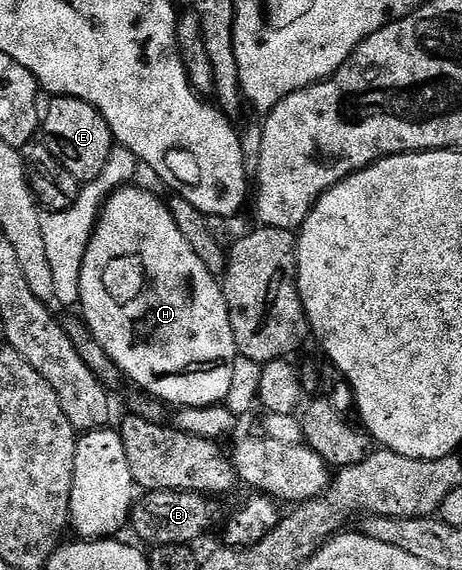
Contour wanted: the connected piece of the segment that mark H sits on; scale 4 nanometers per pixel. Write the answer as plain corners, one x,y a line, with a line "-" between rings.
127,185
119,188
106,200
98,218
94,235
90,239
87,252
84,254
83,269
80,271
79,297
80,315
85,319
94,340
108,353
110,360
117,365
119,372
126,375
138,387
143,387
145,394
159,403
169,405
171,408
180,407
213,407
221,404
226,398
228,389
232,389
232,369
239,359
238,346
232,333
232,321
228,317
228,305
224,301
221,282
206,268
204,261
192,253
192,245
184,241
184,233
176,229
176,221
172,217
169,206
162,203
150,191
145,191
137,185

